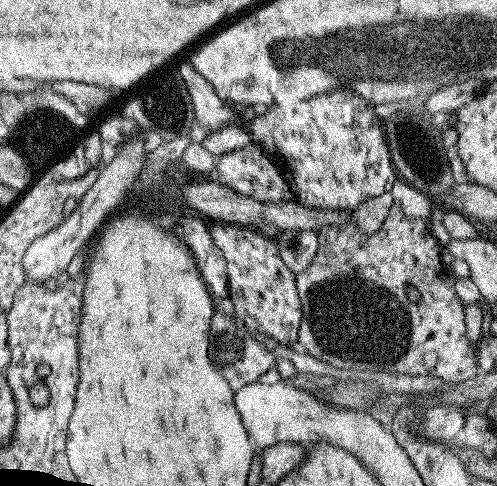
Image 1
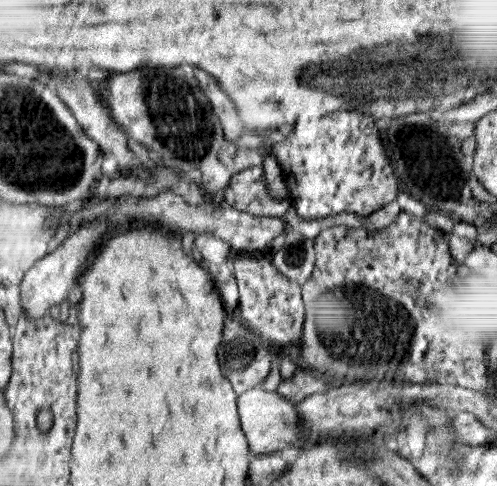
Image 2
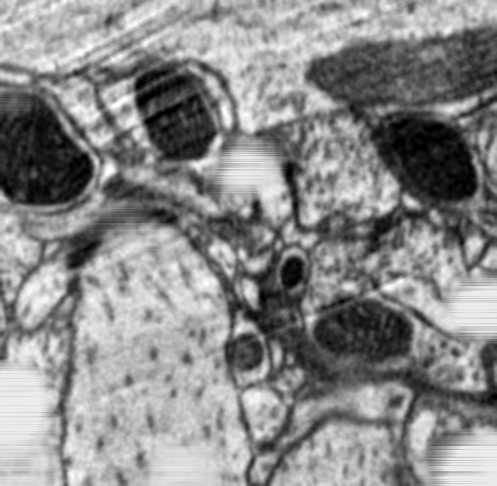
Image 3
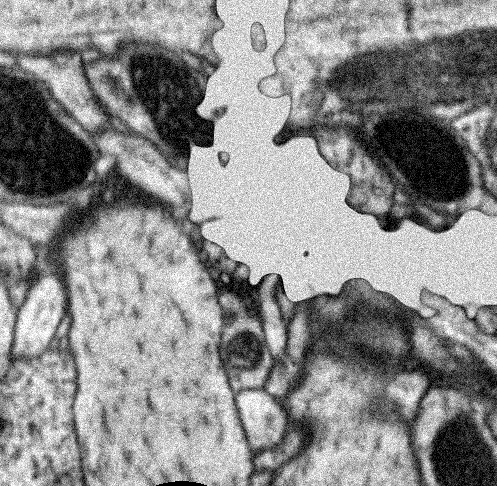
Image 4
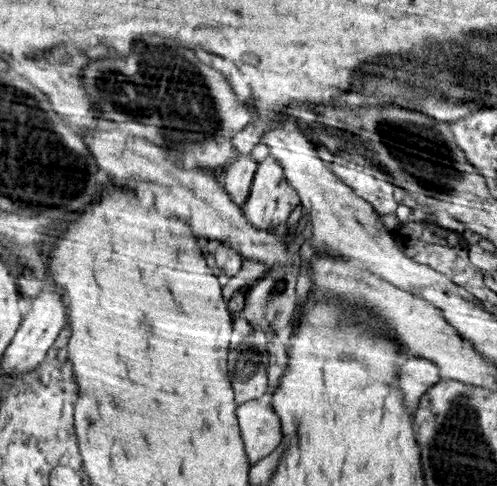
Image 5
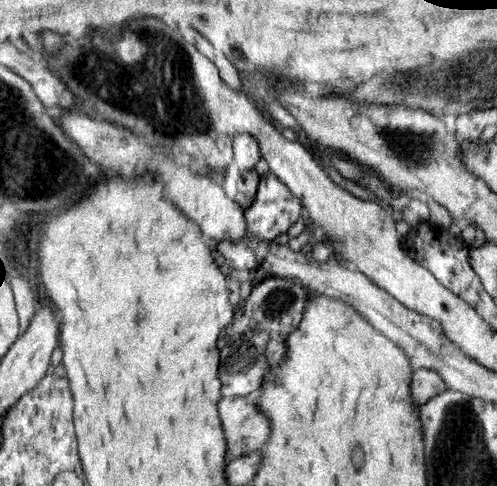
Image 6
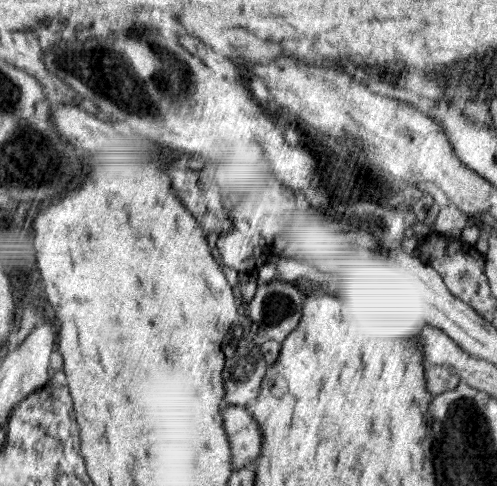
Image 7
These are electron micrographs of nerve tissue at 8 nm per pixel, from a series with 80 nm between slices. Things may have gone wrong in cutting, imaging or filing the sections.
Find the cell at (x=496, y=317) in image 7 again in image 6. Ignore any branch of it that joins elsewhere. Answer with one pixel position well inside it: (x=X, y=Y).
(x=445, y=254)

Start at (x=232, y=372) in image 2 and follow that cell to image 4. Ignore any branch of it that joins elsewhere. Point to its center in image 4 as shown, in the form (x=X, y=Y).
(x=246, y=358)

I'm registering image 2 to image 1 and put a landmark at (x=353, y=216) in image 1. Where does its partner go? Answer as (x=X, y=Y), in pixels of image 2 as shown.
(x=350, y=222)

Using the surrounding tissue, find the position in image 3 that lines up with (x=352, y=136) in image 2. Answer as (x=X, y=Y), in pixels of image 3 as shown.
(x=353, y=138)

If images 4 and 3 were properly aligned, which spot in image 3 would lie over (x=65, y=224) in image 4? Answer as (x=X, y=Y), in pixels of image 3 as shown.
(x=67, y=228)

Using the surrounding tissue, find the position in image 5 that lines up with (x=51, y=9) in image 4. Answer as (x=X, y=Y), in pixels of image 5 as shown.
(x=56, y=17)

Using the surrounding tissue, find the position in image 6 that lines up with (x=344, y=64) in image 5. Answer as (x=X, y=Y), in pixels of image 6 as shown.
(x=332, y=73)

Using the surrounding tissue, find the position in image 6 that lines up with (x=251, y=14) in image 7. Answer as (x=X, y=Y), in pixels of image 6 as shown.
(x=240, y=5)

